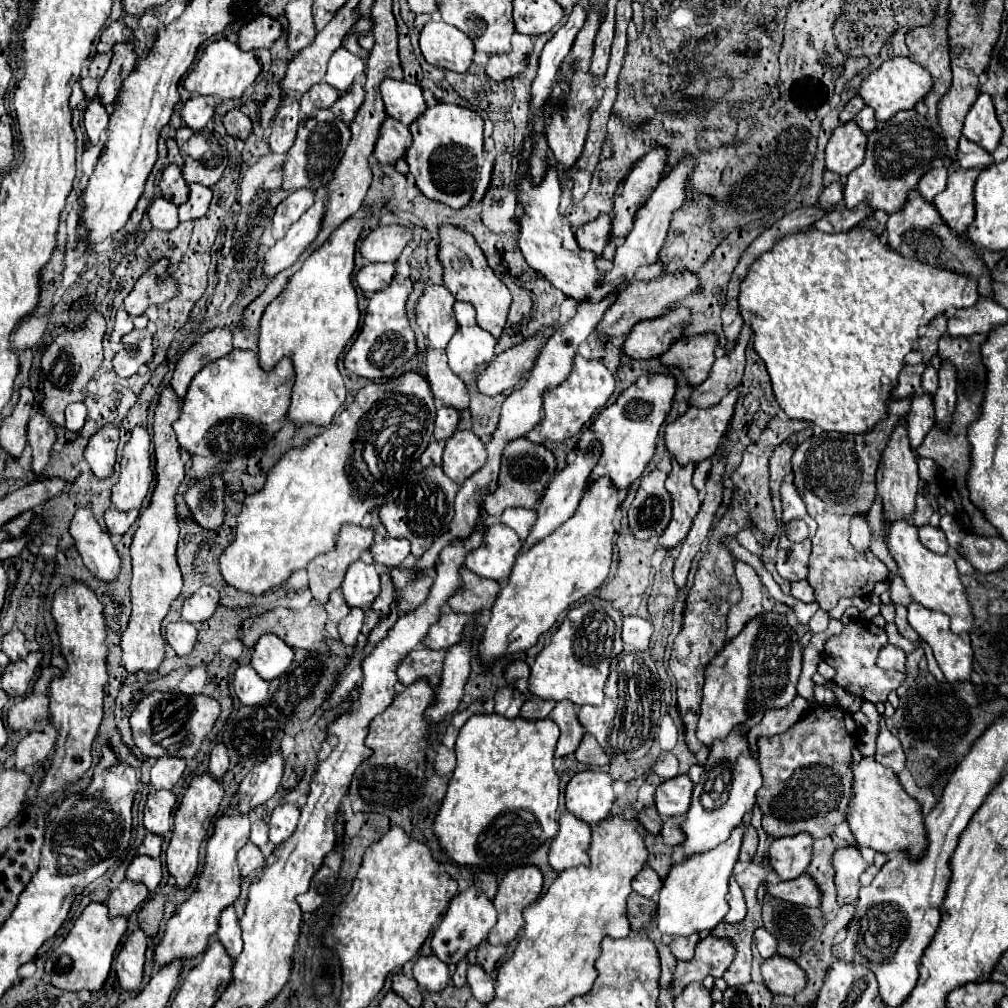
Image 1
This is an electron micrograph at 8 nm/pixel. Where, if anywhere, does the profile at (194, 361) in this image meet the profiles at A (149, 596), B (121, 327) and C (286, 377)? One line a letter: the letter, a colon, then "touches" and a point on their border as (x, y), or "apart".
A: touches (175, 392)
B: apart
C: touches (200, 370)

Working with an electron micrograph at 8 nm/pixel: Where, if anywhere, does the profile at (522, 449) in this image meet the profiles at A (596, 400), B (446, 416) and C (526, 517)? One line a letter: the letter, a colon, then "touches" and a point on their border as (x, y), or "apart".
A: touches (533, 442)
B: apart
C: touches (516, 506)

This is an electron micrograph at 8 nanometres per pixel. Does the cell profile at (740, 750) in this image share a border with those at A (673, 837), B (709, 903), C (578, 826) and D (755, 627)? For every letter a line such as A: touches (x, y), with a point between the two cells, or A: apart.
A: touches (681, 830)
B: touches (719, 844)
C: apart
D: touches (726, 737)

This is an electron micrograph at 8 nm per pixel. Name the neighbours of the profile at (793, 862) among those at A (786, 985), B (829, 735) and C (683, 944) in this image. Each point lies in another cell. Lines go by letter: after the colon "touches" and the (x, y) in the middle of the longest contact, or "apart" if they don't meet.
A: apart
B: touches (794, 834)
C: apart

